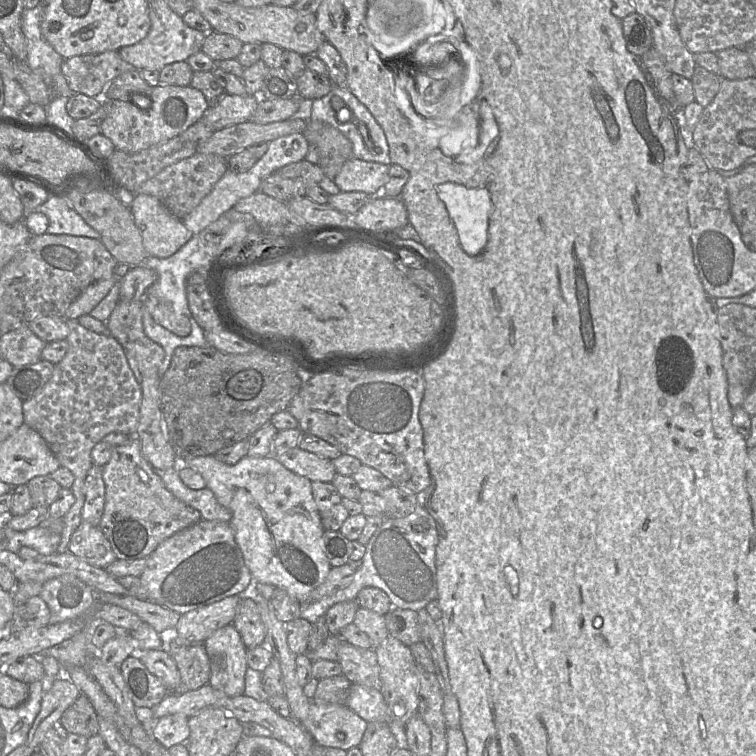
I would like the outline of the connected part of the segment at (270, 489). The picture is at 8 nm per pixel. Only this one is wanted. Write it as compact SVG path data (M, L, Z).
M214 455L197 456L179 460L179 466L187 466L192 470L196 471L197 473L199 473L205 480L206 487L213 492L218 503L232 512L230 525L233 529L235 540L243 554L245 564L249 568L254 582L265 583L272 585L275 588L283 589L291 597L296 599L301 605L305 605L308 602L314 602L310 601L311 592L324 582L332 567L325 553L325 545L324 545L325 529L323 528L321 517L317 509L314 497L312 495L311 481L308 478L297 475L294 472L287 469L276 459L274 455L268 455L264 457L246 455L244 458L242 458L236 464L233 465L227 465L217 460Z

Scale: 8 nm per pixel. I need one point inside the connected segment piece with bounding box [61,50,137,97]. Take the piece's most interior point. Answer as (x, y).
(89, 74)

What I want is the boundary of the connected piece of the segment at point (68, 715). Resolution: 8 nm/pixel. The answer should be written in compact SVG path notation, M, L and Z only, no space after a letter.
M87 696L79 697L65 710L60 718L60 724L67 733L90 738L99 734L98 715Z

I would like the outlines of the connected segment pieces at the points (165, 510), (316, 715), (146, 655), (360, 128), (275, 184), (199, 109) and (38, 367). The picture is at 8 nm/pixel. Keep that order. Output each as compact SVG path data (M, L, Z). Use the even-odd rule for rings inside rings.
M136 435L113 449L110 460L103 467L103 481L105 483L105 505L98 527L109 541L117 560L148 557L161 542L202 519L199 511L177 499L166 488L163 479L153 471L150 463L142 455L141 444ZM137 468L143 469L149 475L148 483L141 480Z
M310 702L310 708L301 726L315 743L345 751L359 747L368 722L346 704Z
M135 649L132 656L138 657L147 669L163 682L168 689L168 693L179 685L179 670L168 652L162 649Z
M333 86L327 95L313 100L311 120L328 123L346 136L353 146L353 158L369 162L378 162L388 166L393 164L389 157L389 146L383 129L366 106L363 105L347 87ZM334 98L339 98L344 102L347 107L344 108L345 112L339 113L333 109L332 100Z
M307 160L288 164L267 176L259 191L281 202L305 197L325 177L323 170Z
M159 84L149 95L151 106L141 109L130 101L109 101L109 111L101 124L101 133L110 139L116 150L137 153L155 144L179 136L205 114L209 104L203 93L189 86Z
M42 359L35 364L16 366L6 382L22 401L26 401L43 389L54 367L55 364Z

